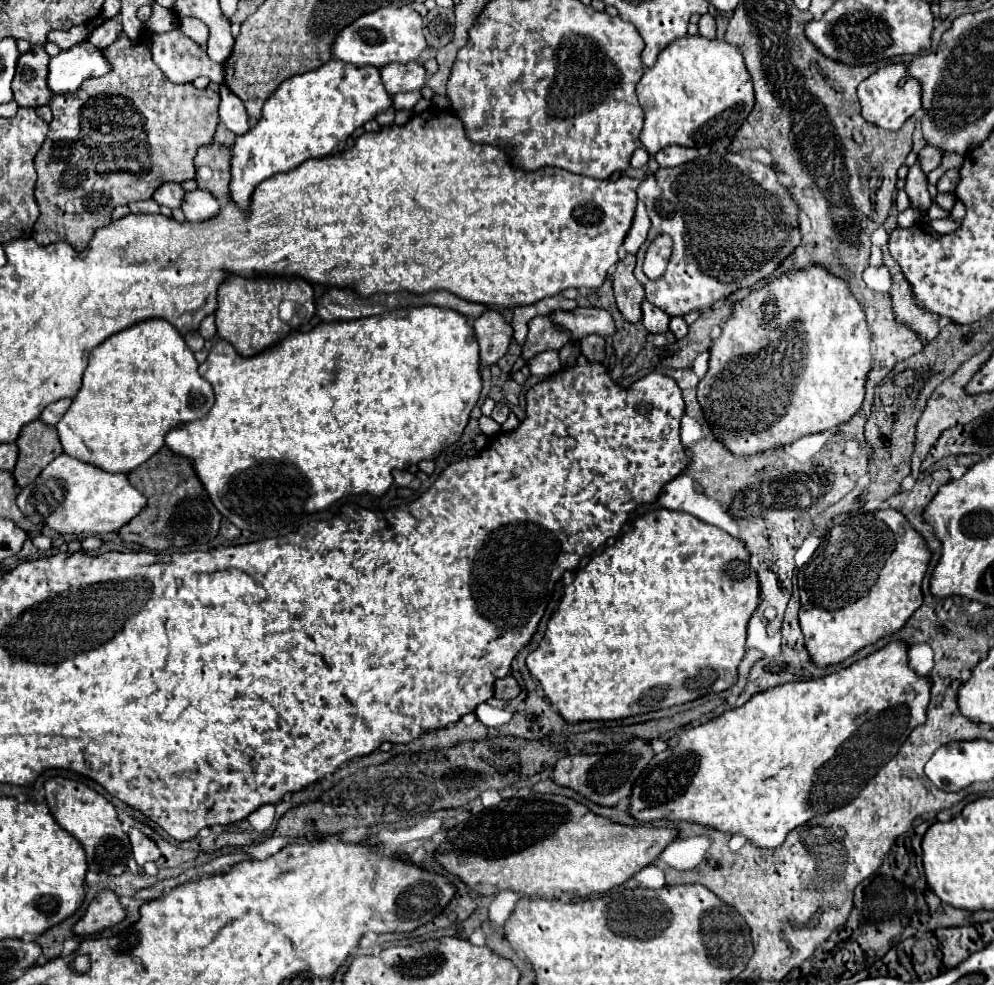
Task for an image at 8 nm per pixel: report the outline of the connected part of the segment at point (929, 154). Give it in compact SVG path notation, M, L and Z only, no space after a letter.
M926 146L924 150L920 150L918 152L918 160L920 160L920 164L922 164L922 170L928 174L928 172L932 172L934 168L938 168L940 166L940 162L942 162L942 150L936 150L936 146Z

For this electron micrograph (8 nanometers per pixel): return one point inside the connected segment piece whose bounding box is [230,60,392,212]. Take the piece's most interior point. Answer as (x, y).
(312, 115)

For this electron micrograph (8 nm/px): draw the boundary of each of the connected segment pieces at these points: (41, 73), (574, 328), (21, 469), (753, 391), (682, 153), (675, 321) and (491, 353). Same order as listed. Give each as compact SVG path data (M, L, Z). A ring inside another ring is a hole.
M34 46L18 58L16 74L12 80L12 92L18 106L38 108L50 102L52 92L46 86L48 60L50 58L42 46Z
M574 308L570 312L556 312L550 320L568 328L574 338L582 338L586 334L610 336L616 330L610 312L602 308Z
M34 420L28 426L24 426L16 444L20 454L12 474L20 488L28 486L54 458L58 458L64 452L56 428L44 426L44 422L40 420Z
M812 264L808 268L788 270L776 278L772 278L770 284L766 284L758 290L752 290L744 300L740 300L732 306L730 318L722 324L722 334L714 340L714 344L710 348L710 368L698 384L698 402L704 410L706 422L710 424L716 438L722 440L736 456L750 456L750 454L758 454L758 452L770 450L780 444L790 444L802 436L808 436L814 432L824 432L824 430L830 430L834 426L848 422L856 414L856 410L860 408L860 404L864 400L864 384L866 384L870 370L872 370L872 340L870 340L870 332L866 326L866 314L864 314L862 306L858 304L858 300L854 298L854 294L850 292L848 280L832 274L826 266Z
M668 146L668 148L660 150L654 158L656 158L660 168L672 168L672 166L680 166L684 162L698 158L698 150L696 148L684 148L684 146Z
M674 316L674 318L670 320L670 330L674 332L674 336L676 336L678 340L682 340L682 338L686 336L686 332L688 332L688 326L686 326L684 318L680 318L680 316Z
M488 308L474 320L474 334L480 344L480 360L484 364L496 364L510 346L512 326L500 310Z

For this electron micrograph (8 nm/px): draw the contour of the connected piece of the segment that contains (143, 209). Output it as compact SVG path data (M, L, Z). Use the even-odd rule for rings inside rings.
M144 200L144 202L132 202L130 212L134 214L160 214L160 206L154 200Z

